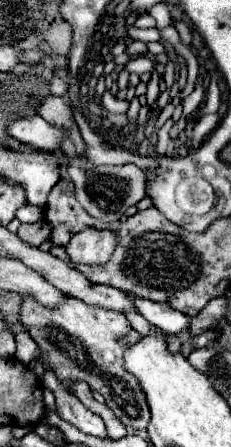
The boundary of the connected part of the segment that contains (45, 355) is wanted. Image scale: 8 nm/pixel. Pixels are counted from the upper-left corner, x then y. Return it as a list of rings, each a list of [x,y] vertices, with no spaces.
[[[65,294],[65,300],[57,308],[47,308],[31,296],[23,296],[19,322],[39,346],[43,366],[53,370],[67,388],[77,380],[85,380],[91,390],[97,390],[105,398],[105,404],[125,426],[147,428],[151,414],[145,394],[139,382],[123,368],[123,352],[127,346],[119,342],[119,336],[127,334],[131,326],[121,312],[93,308],[69,294]]]

